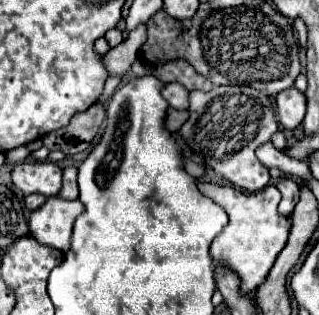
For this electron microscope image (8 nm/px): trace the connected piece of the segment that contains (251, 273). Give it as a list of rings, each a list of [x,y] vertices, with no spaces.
[[[199,183],[199,191],[213,199],[217,205],[221,205],[229,215],[227,229],[217,235],[211,243],[211,257],[215,267],[231,269],[235,275],[239,275],[239,291],[251,293],[255,291],[267,277],[275,257],[287,243],[287,235],[291,229],[291,223],[287,217],[279,215],[277,205],[281,201],[281,193],[275,185],[267,185],[265,189],[257,193],[245,193],[235,187],[221,187],[213,183]]]

